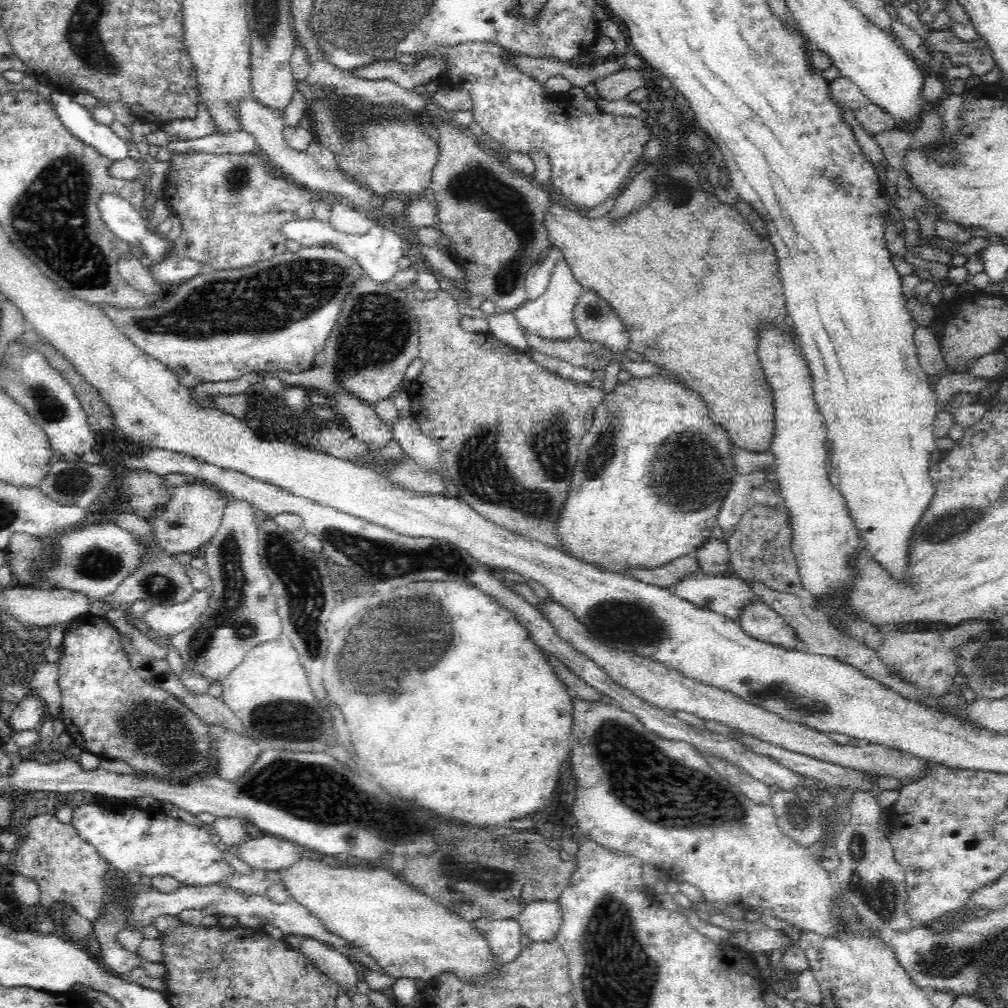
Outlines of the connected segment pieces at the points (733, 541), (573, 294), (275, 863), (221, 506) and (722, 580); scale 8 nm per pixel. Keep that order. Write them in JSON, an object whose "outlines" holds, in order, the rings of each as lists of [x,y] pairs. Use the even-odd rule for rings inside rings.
{"outlines":[[[[755,503],[727,534],[729,570],[739,578],[755,578],[772,590],[797,595],[803,588],[798,565],[790,547],[790,527],[786,524],[786,511],[781,505],[772,509]]],[[[563,259],[557,262],[557,266],[554,266],[552,271],[548,288],[542,293],[542,296],[536,300],[525,302],[514,311],[516,321],[526,334],[538,336],[543,340],[558,340],[559,342],[566,342],[572,338],[581,338],[582,340],[582,333],[574,321],[576,298],[582,293],[580,283],[576,281],[570,267]]],[[[264,834],[259,838],[246,839],[232,847],[233,852],[244,864],[253,870],[274,871],[295,864],[301,854],[301,849],[288,840]]],[[[189,482],[184,486],[173,488],[173,495],[166,505],[166,510],[148,520],[148,524],[152,527],[153,536],[165,553],[177,555],[192,552],[206,545],[216,534],[222,524],[226,507],[227,503],[216,489],[198,482]]],[[[704,570],[686,575],[669,586],[677,598],[703,611],[727,616],[735,621],[735,615],[753,597],[750,589],[730,575],[714,574]]]]}

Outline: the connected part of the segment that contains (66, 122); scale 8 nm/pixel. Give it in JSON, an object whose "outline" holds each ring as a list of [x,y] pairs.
{"outline":[[[53,88],[51,92],[51,104],[62,121],[63,126],[73,133],[80,140],[86,141],[86,144],[94,145],[104,156],[113,158],[114,160],[122,160],[128,155],[128,148],[122,138],[118,138],[110,126],[100,124],[96,117],[91,113],[90,109],[85,106],[79,105],[73,99],[73,94],[65,89]]]}

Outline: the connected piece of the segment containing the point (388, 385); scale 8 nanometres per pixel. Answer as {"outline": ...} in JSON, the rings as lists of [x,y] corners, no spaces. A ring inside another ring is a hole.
{"outline":[[[362,269],[354,276],[342,304],[338,308],[335,325],[327,337],[325,347],[326,364],[322,369],[313,368],[302,373],[286,373],[278,371],[277,376],[284,385],[289,387],[312,387],[320,394],[328,396],[333,392],[335,385],[340,385],[372,405],[380,398],[391,398],[405,379],[405,371],[411,361],[418,358],[419,354],[419,321],[416,317],[416,306],[409,303],[404,291],[395,288],[391,283],[378,284],[374,282]]]}

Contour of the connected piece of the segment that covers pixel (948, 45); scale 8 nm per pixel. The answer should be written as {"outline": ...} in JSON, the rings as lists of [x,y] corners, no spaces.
{"outline":[[[930,32],[926,43],[929,50],[942,52],[956,67],[970,67],[979,77],[997,66],[986,38],[979,34],[972,40],[962,40],[956,35],[936,36],[936,32]]]}

